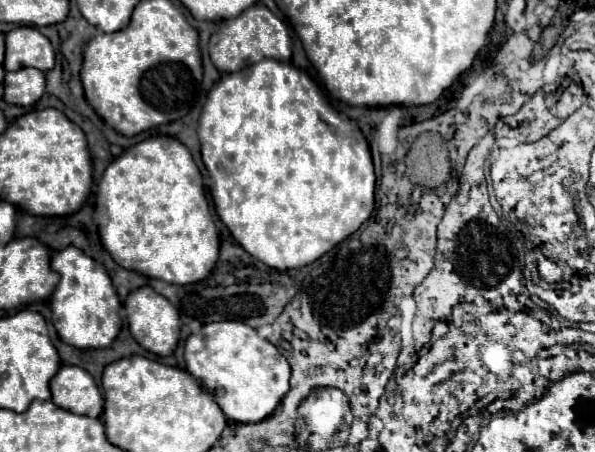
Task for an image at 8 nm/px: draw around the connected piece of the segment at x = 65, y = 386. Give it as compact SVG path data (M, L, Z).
M61 365L59 373L51 379L53 403L77 415L101 417L103 397L93 377L75 365Z

